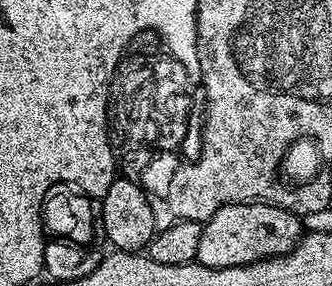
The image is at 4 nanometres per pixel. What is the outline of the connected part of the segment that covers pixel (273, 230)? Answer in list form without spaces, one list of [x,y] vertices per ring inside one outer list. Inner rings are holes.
[[[245,201],[225,205],[216,215],[207,217],[200,235],[200,247],[196,247],[197,264],[204,267],[240,267],[254,261],[267,261],[269,257],[282,257],[291,253],[304,236],[303,218],[289,213],[280,205],[265,201]]]

